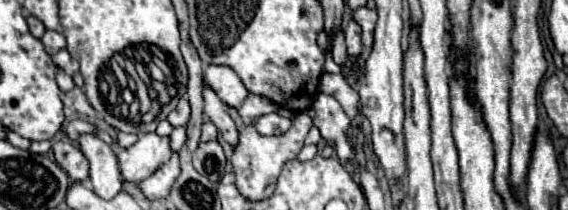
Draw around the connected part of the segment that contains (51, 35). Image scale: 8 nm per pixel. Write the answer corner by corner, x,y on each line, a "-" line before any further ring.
46,30
46,34
42,36
42,44
46,48
48,54
56,54
58,50
66,48
66,40
60,32
52,32
52,30

